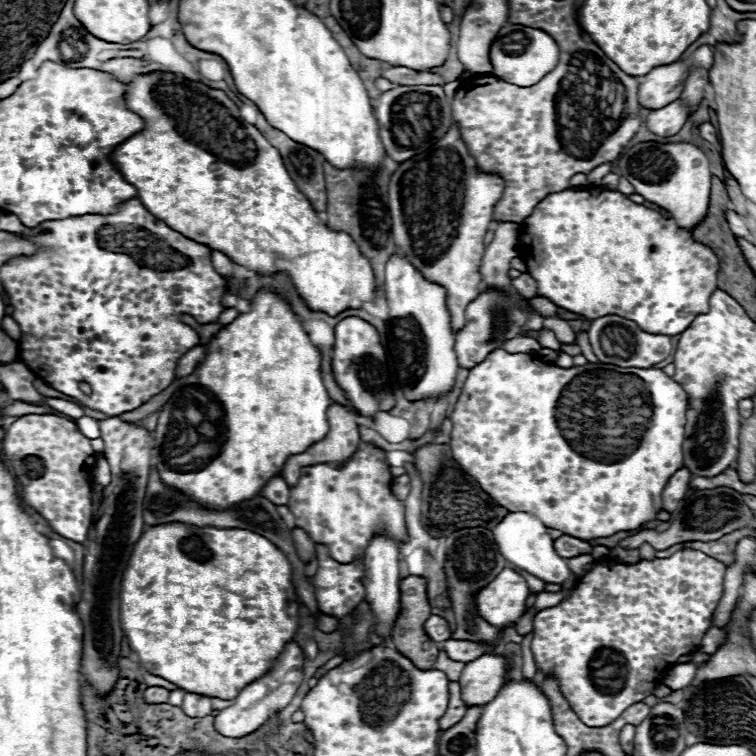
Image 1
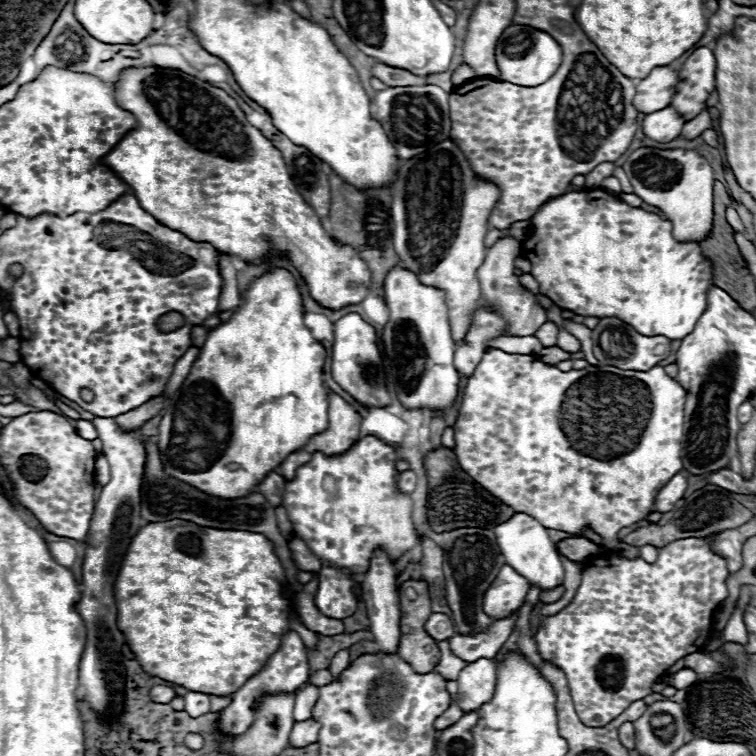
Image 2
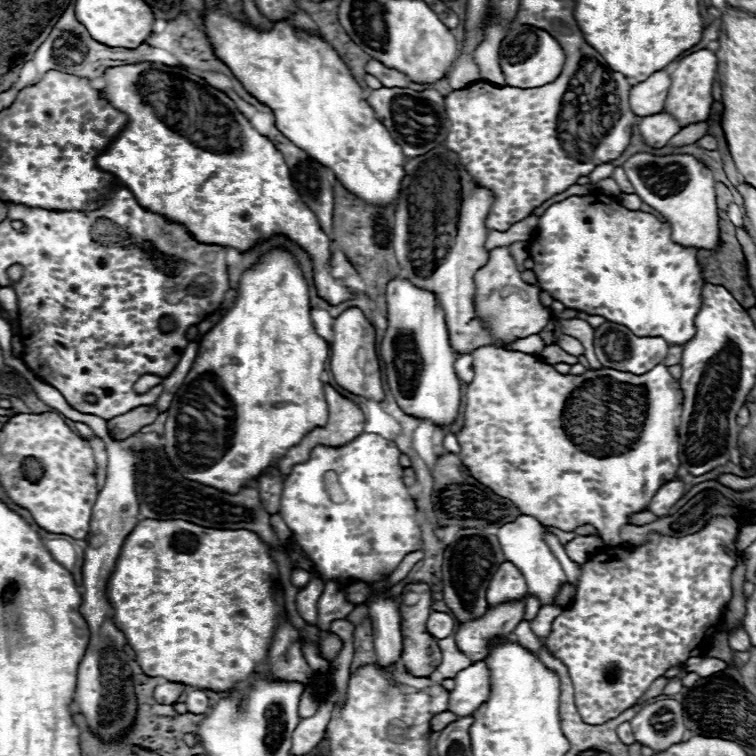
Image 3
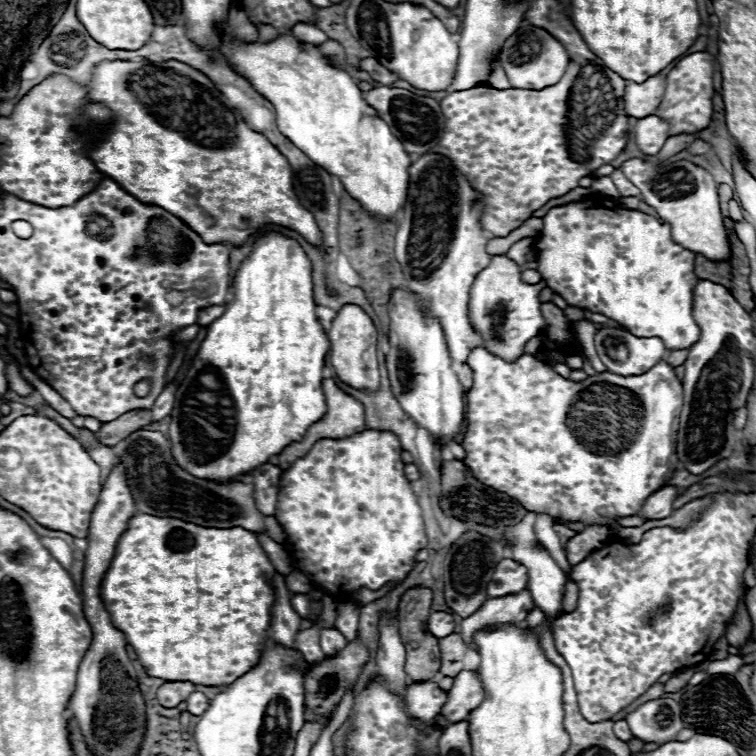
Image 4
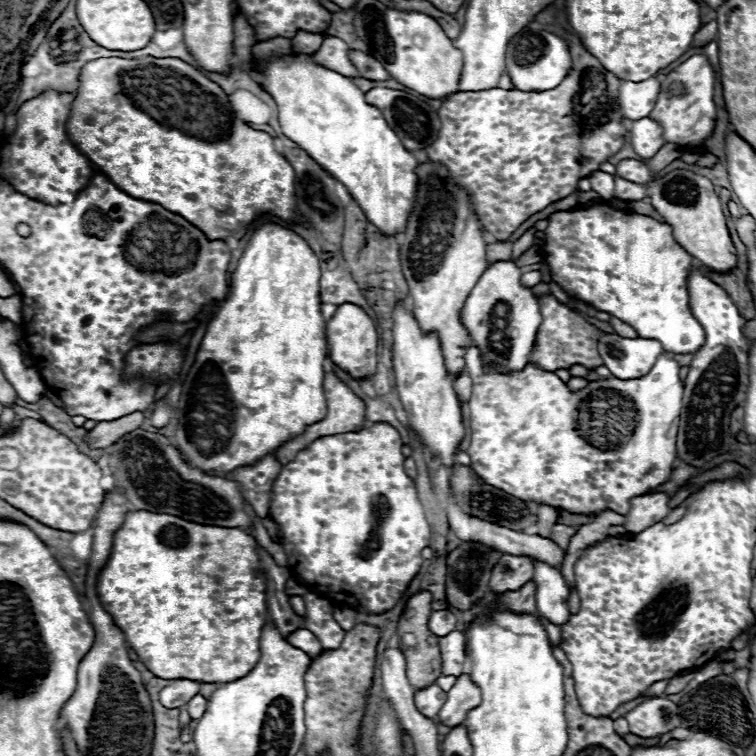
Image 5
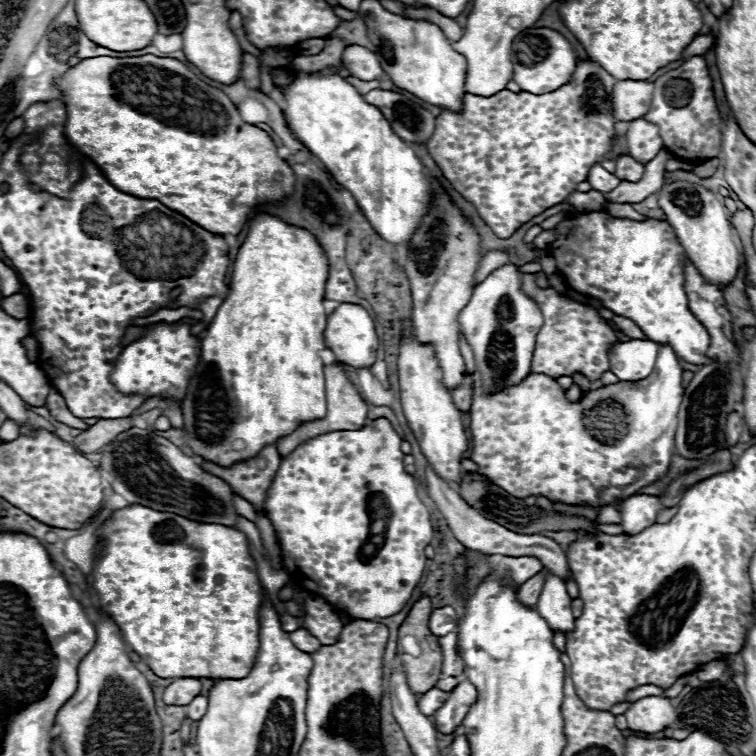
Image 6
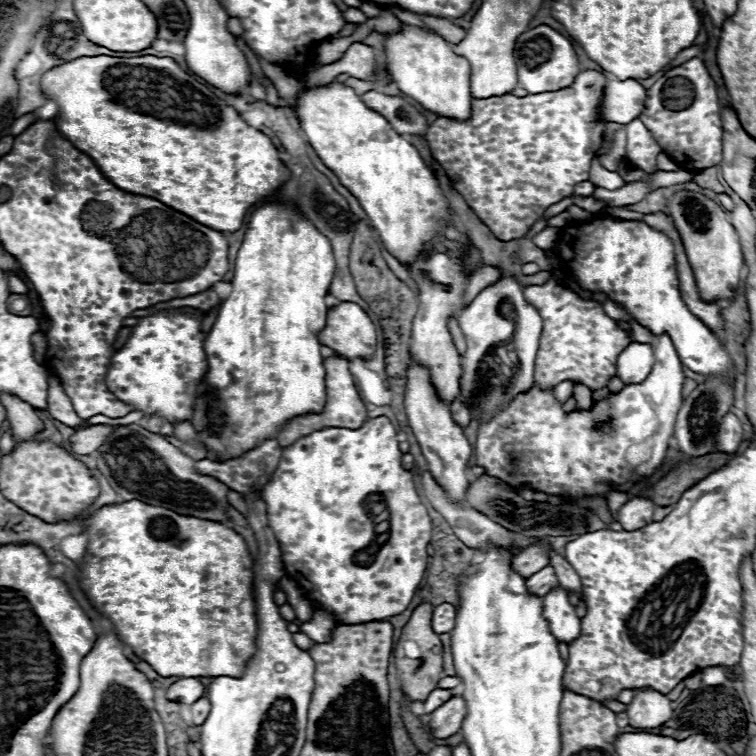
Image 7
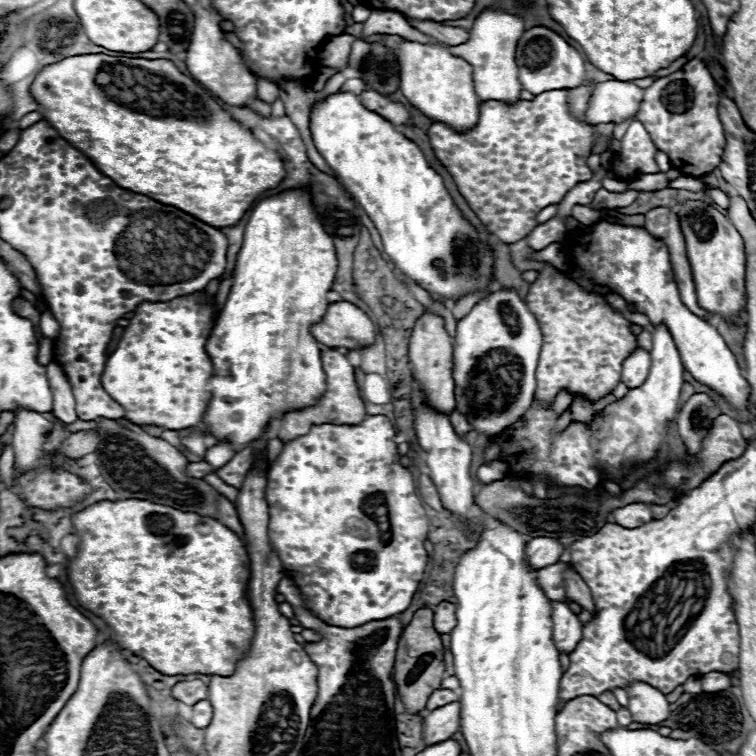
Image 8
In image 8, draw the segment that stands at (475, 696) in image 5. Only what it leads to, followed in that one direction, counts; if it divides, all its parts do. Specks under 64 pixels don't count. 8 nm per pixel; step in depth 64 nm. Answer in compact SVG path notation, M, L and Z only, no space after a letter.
M452 702L438 710L432 710L422 720L422 740L426 746L440 744L452 738L454 732L460 728L460 702Z

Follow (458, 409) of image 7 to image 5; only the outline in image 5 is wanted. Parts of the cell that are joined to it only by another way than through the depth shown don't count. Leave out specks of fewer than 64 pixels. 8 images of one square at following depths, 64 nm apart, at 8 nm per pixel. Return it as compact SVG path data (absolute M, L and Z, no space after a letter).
M462 372L456 382L454 382L454 390L460 398L460 402L468 402L470 400L470 390L472 390L472 380L468 376L468 372Z

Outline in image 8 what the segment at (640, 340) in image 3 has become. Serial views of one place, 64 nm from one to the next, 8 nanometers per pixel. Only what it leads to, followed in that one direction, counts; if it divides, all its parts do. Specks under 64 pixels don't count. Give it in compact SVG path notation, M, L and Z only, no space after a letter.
M636 348L622 364L622 376L620 380L628 388L638 388L644 384L650 370L650 354L642 348Z

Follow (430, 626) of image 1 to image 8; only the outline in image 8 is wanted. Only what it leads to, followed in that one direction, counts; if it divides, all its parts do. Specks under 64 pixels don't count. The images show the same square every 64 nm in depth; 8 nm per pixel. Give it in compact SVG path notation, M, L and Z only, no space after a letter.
M440 602L434 608L434 628L440 634L450 634L456 626L456 604Z

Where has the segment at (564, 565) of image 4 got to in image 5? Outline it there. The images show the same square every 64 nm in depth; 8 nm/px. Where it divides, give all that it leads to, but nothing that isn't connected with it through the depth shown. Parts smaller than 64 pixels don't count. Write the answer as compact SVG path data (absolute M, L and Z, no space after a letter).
M539 505L538 514L540 514L540 522L538 522L538 528L536 528L536 532L540 534L540 536L550 536L550 528L556 524L556 520L558 520L558 512L552 508L552 506L548 505Z

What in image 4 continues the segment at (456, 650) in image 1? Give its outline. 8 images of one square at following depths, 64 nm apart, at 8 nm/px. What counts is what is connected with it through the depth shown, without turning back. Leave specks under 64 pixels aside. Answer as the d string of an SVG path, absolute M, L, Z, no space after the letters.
M528 588L518 594L508 594L502 598L490 598L484 606L460 622L460 636L466 644L474 646L472 634L482 628L500 626L500 622L522 622L534 608L534 600Z

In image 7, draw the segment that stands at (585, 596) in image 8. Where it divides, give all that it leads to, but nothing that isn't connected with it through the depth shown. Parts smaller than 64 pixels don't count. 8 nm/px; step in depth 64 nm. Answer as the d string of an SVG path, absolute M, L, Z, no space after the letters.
M550 552L550 566L556 570L556 576L558 576L562 588L564 588L566 592L574 592L574 594L578 594L578 596L582 598L582 590L584 590L584 588L582 588L582 580L580 580L580 576L574 572L574 568L566 562L566 558L558 556L556 552Z

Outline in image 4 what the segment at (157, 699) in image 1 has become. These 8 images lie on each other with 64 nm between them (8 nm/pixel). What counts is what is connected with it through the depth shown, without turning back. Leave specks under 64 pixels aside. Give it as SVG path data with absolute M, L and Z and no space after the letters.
M166 682L164 686L158 688L156 698L162 706L166 708L176 708L180 702L184 702L192 692L196 690L196 686L192 682Z

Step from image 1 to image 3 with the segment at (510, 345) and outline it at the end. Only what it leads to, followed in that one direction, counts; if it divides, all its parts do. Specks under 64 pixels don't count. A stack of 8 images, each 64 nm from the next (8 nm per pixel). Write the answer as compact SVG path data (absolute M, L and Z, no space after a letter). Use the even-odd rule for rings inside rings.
M444 146L410 158L404 170L406 176L400 190L400 202L396 204L392 238L402 274L414 286L438 296L450 346L456 354L488 346L492 344L492 336L476 320L472 298L474 274L488 262L488 250L484 248L488 228L484 220L492 206L492 192L476 186L470 174L460 166L456 154ZM532 334L528 338L522 338L520 342L514 342L512 344L512 350L518 350L518 352L524 352L524 354L540 354L540 350L544 348L544 340L538 336L538 334Z

